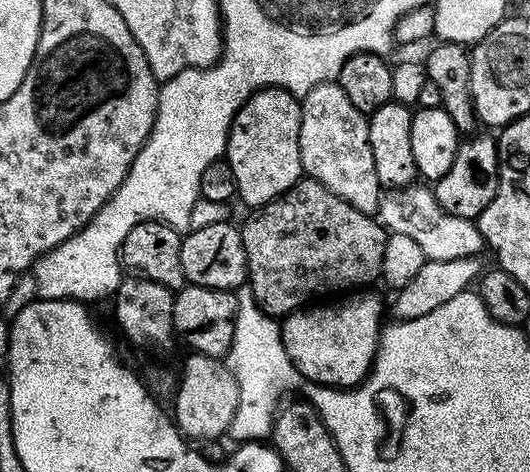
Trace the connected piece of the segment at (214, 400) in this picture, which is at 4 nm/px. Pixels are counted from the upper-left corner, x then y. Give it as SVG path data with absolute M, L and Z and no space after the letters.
M197 352L190 356L172 395L172 421L187 439L198 438L199 443L221 439L229 431L232 416L236 416L236 404L240 404L240 388L236 384L236 376L221 358Z

